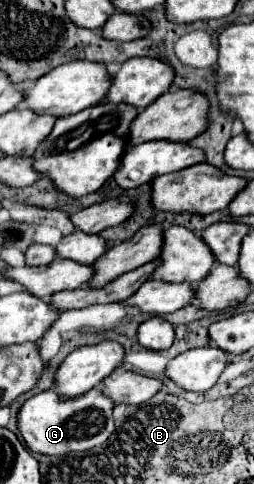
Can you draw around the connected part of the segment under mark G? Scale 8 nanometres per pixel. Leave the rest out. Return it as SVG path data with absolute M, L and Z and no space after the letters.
M92 389L76 399L60 399L56 391L42 391L30 397L18 411L18 431L32 453L42 455L66 455L76 451L88 451L102 445L114 431L112 419L114 403L100 395L100 389Z

